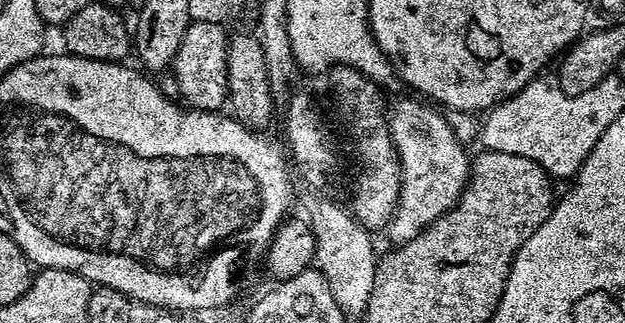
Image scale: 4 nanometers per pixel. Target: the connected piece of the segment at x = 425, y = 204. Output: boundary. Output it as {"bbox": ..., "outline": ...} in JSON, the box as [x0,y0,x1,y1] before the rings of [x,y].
{"bbox":[385,97,471,244],"outline":[[[410,97],[394,104],[392,101],[387,116],[389,133],[401,166],[400,196],[385,228],[393,244],[413,240],[426,226],[453,208],[468,184],[471,171],[470,155],[466,154],[464,143],[455,138],[448,119],[432,105]]]}

